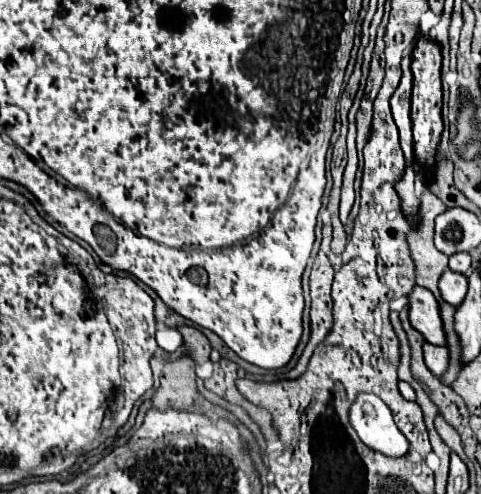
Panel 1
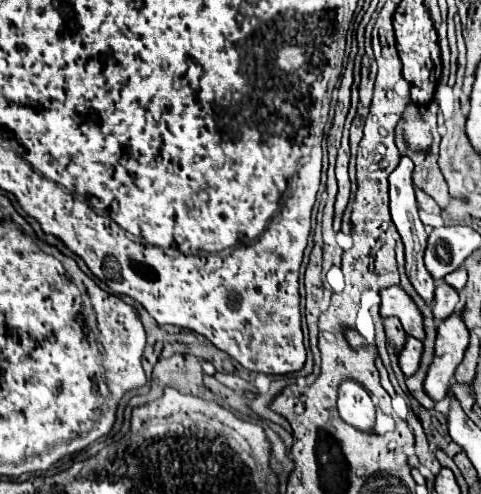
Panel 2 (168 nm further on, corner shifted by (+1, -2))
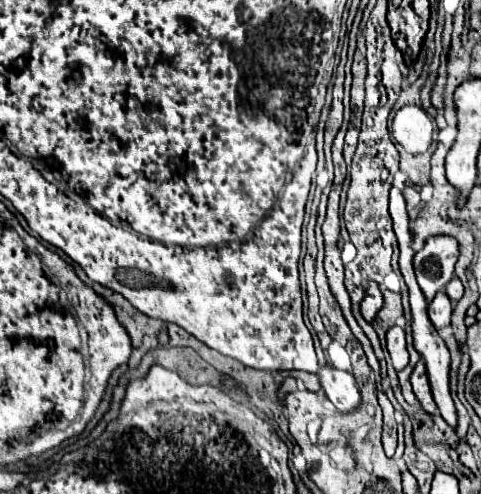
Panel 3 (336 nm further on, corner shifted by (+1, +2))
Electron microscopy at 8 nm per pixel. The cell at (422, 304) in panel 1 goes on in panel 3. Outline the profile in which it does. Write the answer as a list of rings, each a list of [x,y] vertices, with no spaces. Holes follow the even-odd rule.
[[[368,282],[366,298],[362,300],[362,306],[360,306],[362,316],[364,316],[368,322],[372,322],[372,320],[374,320],[374,316],[378,314],[378,310],[382,308],[382,304],[384,304],[382,290],[378,288],[378,284],[376,284],[376,282]]]

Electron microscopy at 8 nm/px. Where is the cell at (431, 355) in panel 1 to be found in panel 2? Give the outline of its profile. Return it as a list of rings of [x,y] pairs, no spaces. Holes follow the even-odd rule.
[[[408,336],[402,352],[398,354],[398,366],[404,372],[404,376],[412,376],[418,370],[420,354],[422,354],[422,342],[412,338],[412,336]]]

